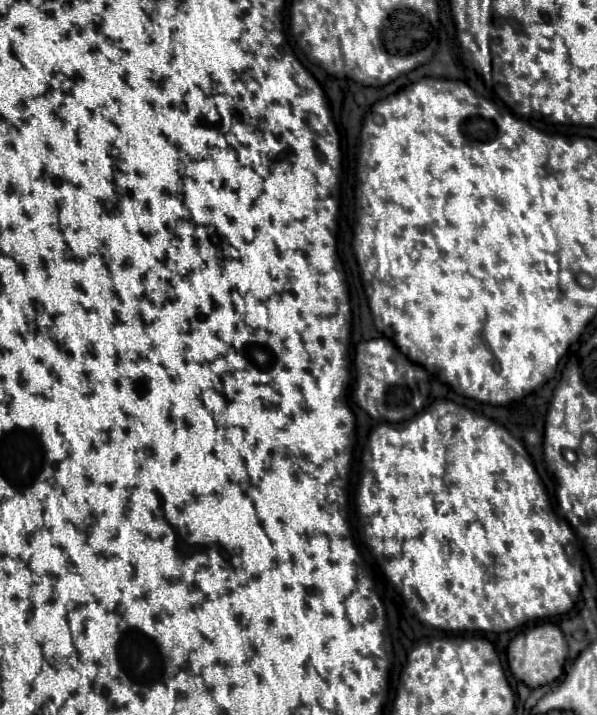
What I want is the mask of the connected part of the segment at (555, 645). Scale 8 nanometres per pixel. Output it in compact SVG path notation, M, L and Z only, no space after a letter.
M540 623L536 627L530 627L530 629L518 633L510 641L508 665L510 665L510 671L516 675L516 679L524 681L530 689L534 689L534 687L554 681L562 673L566 653L568 653L568 645L566 645L566 639L564 639L564 633L560 631L560 627L554 623Z

